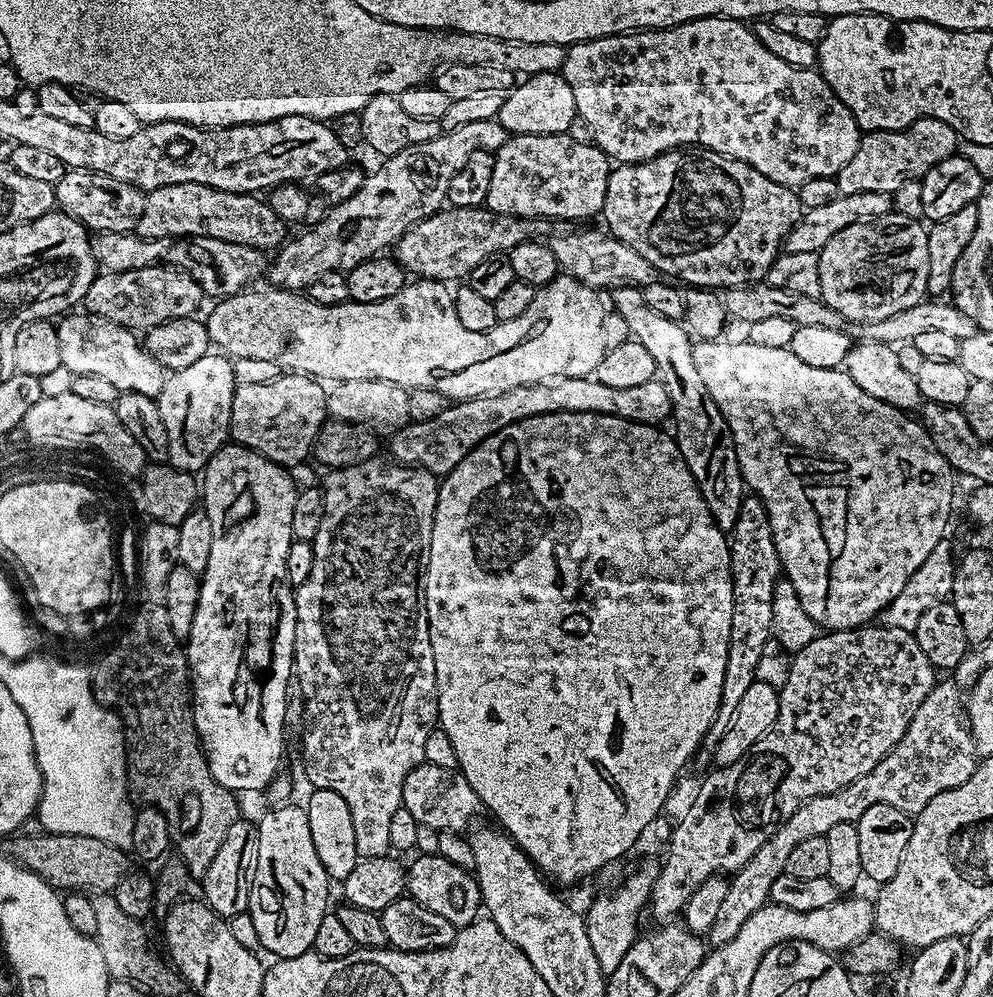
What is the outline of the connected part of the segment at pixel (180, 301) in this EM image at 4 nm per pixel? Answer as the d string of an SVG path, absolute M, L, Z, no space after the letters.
M153 266L126 270L125 272L104 272L97 275L82 301L91 315L105 316L107 320L133 330L149 330L172 319L186 318L196 312L205 292L194 277L188 276L171 266Z

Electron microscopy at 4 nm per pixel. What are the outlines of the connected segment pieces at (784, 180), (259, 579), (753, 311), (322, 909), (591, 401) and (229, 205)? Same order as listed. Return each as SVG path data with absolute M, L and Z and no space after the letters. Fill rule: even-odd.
M707 16L679 24L673 28L654 28L651 30L637 30L625 32L618 36L603 36L597 40L583 40L571 45L564 53L564 67L562 74L566 82L570 82L570 90L574 90L576 115L586 118L590 122L590 130L594 130L594 143L602 149L613 161L620 164L641 164L643 160L652 160L663 152L683 150L689 146L711 148L712 151L729 156L731 160L746 162L758 174L766 174L779 184L799 186L810 178L835 177L850 158L854 158L854 150L858 150L862 130L857 126L850 110L830 90L819 71L811 68L795 68L790 62L782 62L758 42L751 27L743 20L731 20L728 16Z
M235 442L225 443L224 447L219 448L212 455L207 468L202 472L202 507L210 518L210 530L214 530L214 539L210 542L210 562L200 581L200 597L198 598L198 610L194 614L194 626L186 641L186 655L191 672L192 717L196 732L200 735L200 746L204 750L205 758L208 759L208 765L214 778L222 786L226 786L237 794L256 792L259 788L260 791L267 789L277 773L281 771L280 755L284 752L284 719L288 716L288 679L293 679L294 676L294 649L296 646L296 598L293 585L289 584L286 578L286 554L290 554L290 546L294 539L292 519L298 491L297 485L292 485L291 478L284 472L287 471L273 460L261 456L253 448L246 448L243 444ZM272 632L276 635L276 673L272 676L272 689L268 692L268 708L263 708L260 705L260 679L267 674L268 667L272 664Z
M766 282L742 284L738 288L726 288L719 293L724 303L725 313L736 320L741 320L744 326L759 322L762 318L781 317L800 326L826 326L827 329L844 330L854 342L882 342L899 346L911 342L925 330L942 330L946 334L954 334L960 341L970 338L977 332L977 326L957 310L951 302L941 302L936 298L925 298L919 304L910 306L910 310L898 310L898 314L890 314L890 318L882 318L878 322L854 322L842 318L838 310L834 310L822 299L806 298L806 294L794 294L794 290L782 290L778 286L770 286Z
M292 802L273 808L276 809L266 813L261 820L258 820L256 862L248 885L248 912L252 916L254 930L258 930L261 949L265 953L273 952L273 957L289 960L295 956L301 956L303 952L311 949L314 933L317 932L325 912L330 908L330 904L328 904L330 877L326 874L326 870L314 850L314 838L310 838L307 811L303 807L295 808Z
M595 375L582 378L562 378L546 384L527 384L514 390L506 390L497 396L483 396L473 400L449 403L438 418L421 424L407 423L393 432L387 441L392 451L391 459L405 466L424 468L436 477L448 475L470 450L474 450L486 438L498 434L506 426L531 416L545 416L555 412L597 412L599 416L620 416L634 424L660 426L672 414L672 399L659 378L647 380L638 386L606 386Z
M182 182L162 186L147 193L142 206L142 218L134 229L136 235L147 240L209 236L222 242L240 243L261 250L276 250L285 243L286 222L259 195L246 192L227 192L205 184Z

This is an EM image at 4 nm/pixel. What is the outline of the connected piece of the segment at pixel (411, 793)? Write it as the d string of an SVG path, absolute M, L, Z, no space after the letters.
M422 763L406 774L406 782L402 782L403 808L414 814L416 823L421 829L433 828L433 833L469 831L472 819L482 812L478 794L466 782L466 778L458 770Z

